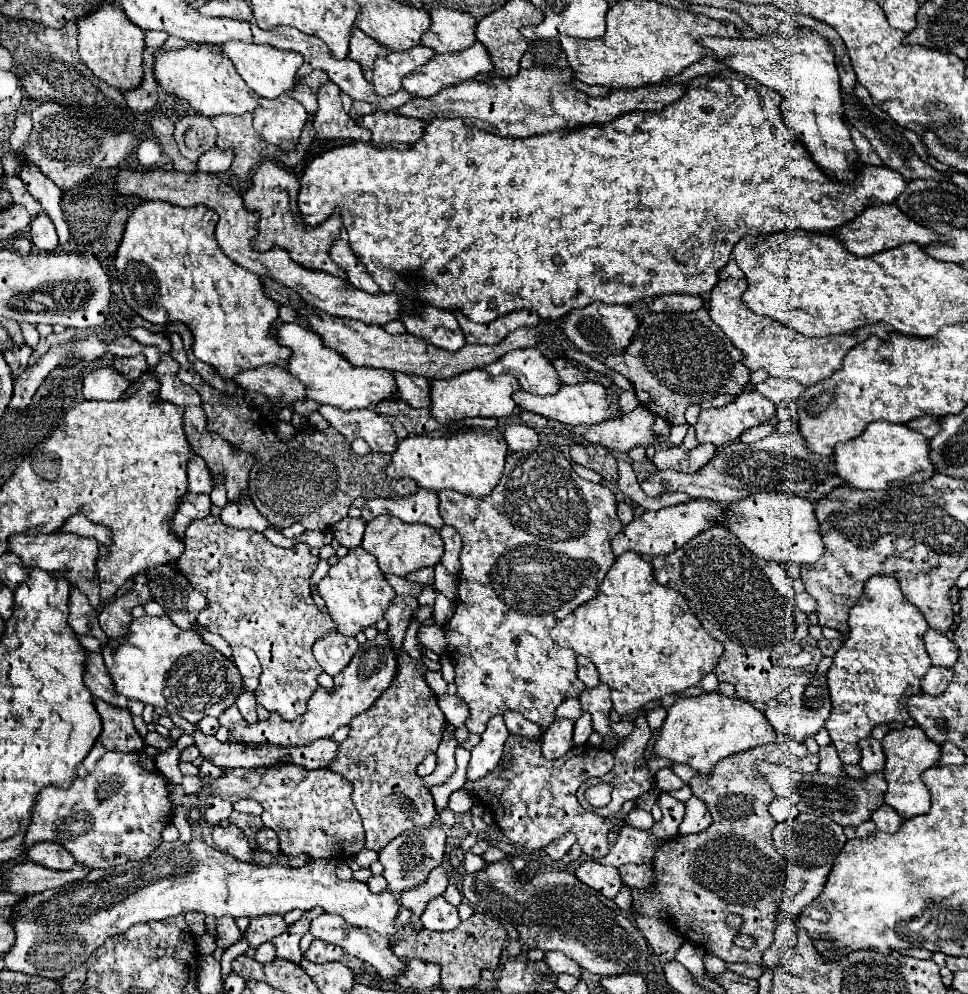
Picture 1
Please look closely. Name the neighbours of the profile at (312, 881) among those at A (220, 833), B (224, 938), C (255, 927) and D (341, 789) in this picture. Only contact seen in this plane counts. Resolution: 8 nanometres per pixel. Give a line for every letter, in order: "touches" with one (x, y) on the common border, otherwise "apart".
A: touches (232, 855)
B: touches (226, 915)
C: touches (266, 914)
D: touches (324, 859)

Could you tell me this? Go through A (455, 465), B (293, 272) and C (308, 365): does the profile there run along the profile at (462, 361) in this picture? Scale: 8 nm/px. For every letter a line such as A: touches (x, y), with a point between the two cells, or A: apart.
A: apart
B: touches (341, 317)
C: touches (345, 355)

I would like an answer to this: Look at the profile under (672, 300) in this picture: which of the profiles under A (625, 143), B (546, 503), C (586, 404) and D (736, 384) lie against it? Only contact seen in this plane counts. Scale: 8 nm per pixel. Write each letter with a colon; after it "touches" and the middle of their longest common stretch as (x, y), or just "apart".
A: touches (675, 293)
B: apart
C: apart
D: touches (675, 312)

